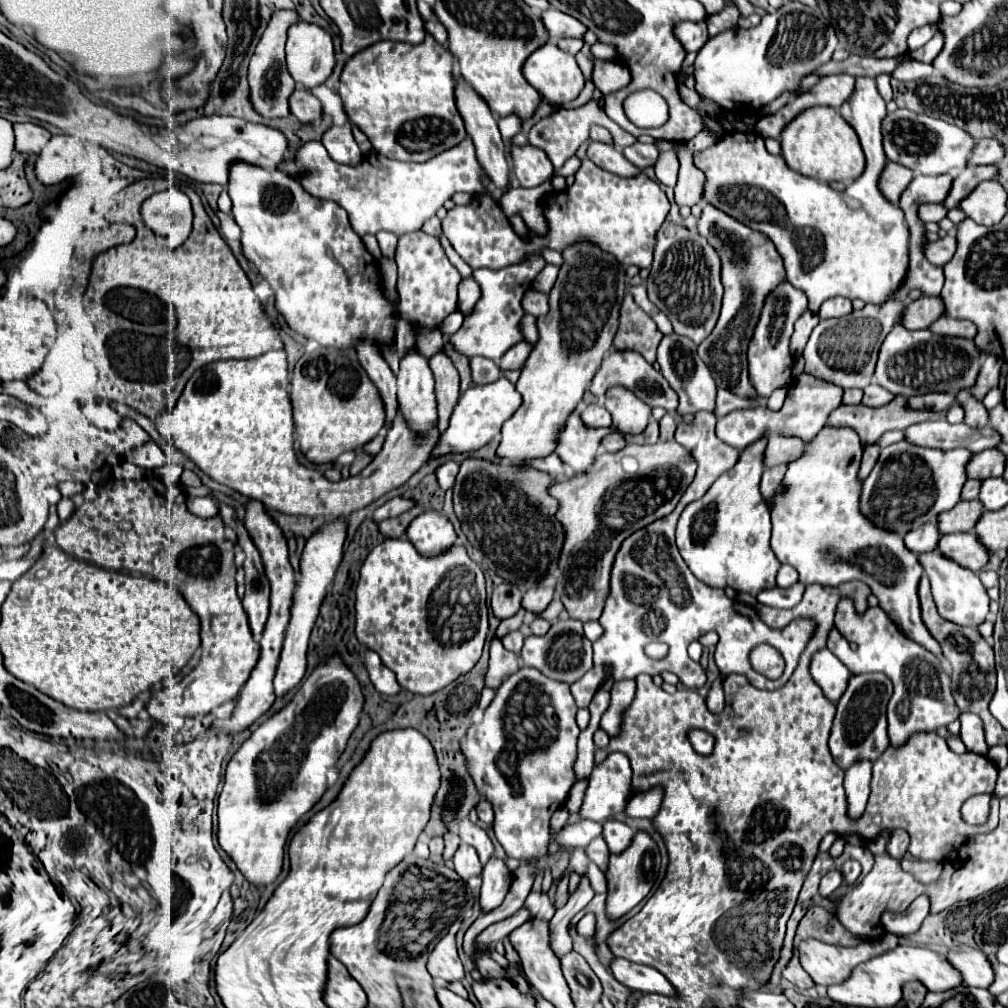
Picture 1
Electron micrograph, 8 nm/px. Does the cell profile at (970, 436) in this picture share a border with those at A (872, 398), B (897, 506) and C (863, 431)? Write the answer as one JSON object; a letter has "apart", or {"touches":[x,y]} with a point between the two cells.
{"A":"apart","B":{"touches":[937,448]},"C":{"touches":[923,421]}}

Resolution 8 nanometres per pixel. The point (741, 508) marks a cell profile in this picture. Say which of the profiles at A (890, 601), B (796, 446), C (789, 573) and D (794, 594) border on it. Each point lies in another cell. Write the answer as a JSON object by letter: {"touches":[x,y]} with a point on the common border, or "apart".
{"A":{"touches":[770,538]},"B":{"touches":[765,450]},"C":{"touches":[776,575]},"D":{"touches":[766,588]}}

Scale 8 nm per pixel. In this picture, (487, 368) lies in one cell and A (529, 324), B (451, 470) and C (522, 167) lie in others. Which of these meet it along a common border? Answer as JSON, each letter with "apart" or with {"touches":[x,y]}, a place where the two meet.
{"A":"apart","B":"apart","C":"apart"}

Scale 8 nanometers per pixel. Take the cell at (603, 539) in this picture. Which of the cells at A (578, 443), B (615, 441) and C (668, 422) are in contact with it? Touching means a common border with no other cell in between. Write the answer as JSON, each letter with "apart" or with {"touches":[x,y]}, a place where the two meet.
{"A":{"touches":[592,465]},"B":{"touches":[611,452]},"C":{"touches":[666,440]}}

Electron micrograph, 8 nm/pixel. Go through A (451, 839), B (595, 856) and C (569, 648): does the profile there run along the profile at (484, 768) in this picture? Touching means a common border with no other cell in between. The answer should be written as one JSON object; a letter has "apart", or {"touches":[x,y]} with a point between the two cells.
{"A":"apart","B":{"touches":[591,840]},"C":{"touches":[545,674]}}

